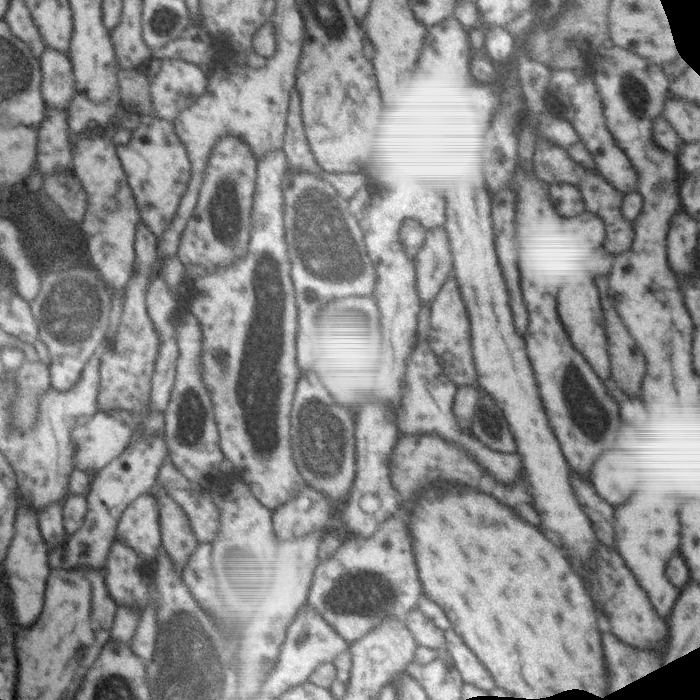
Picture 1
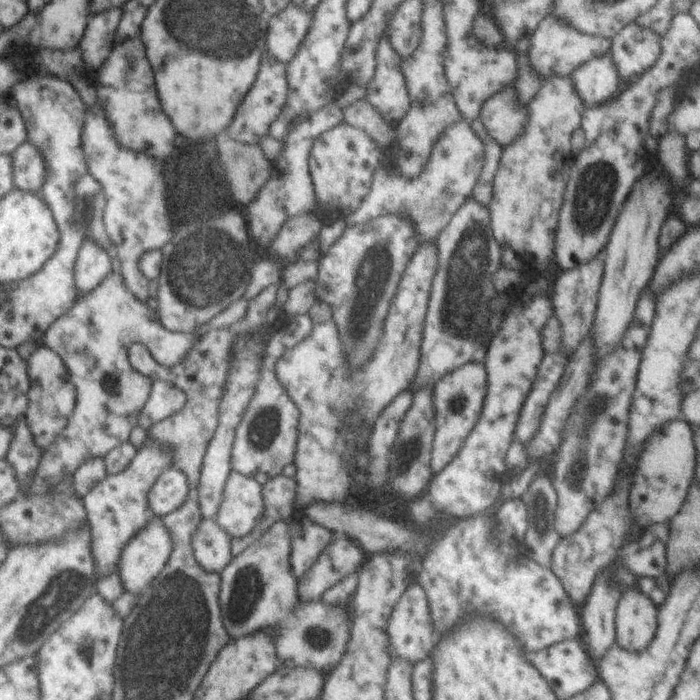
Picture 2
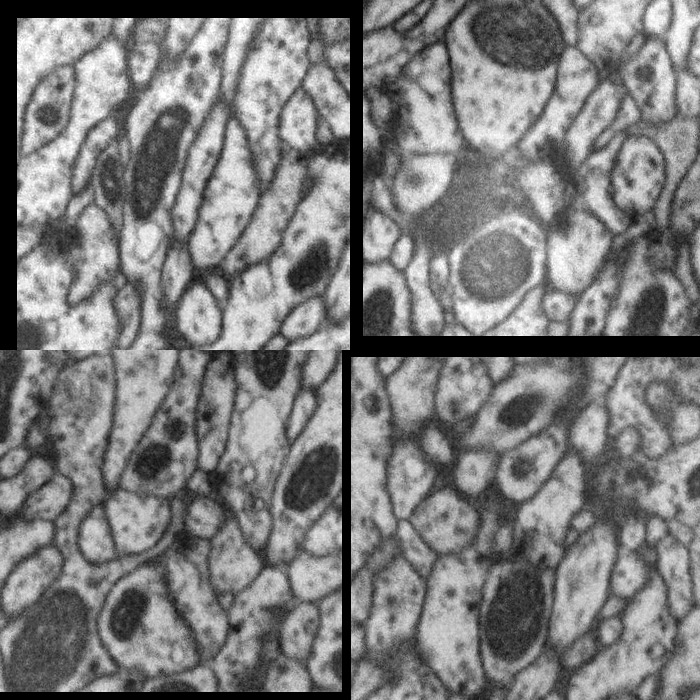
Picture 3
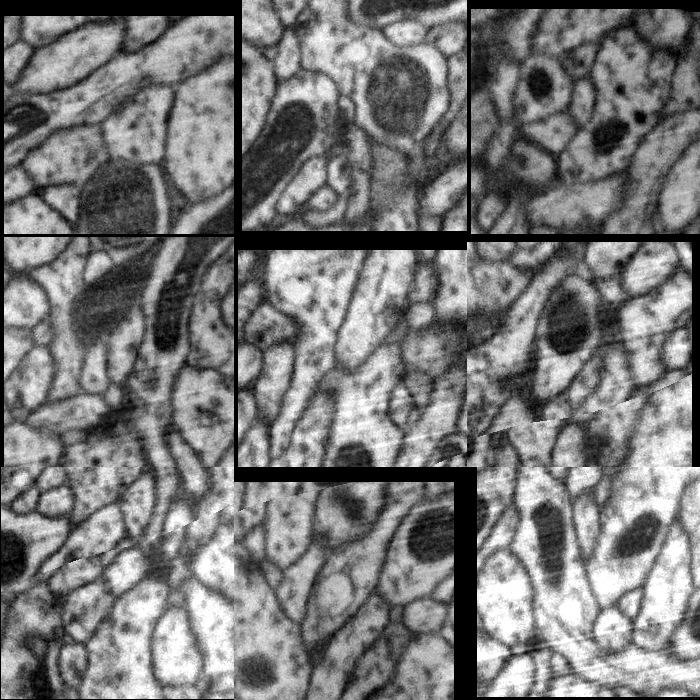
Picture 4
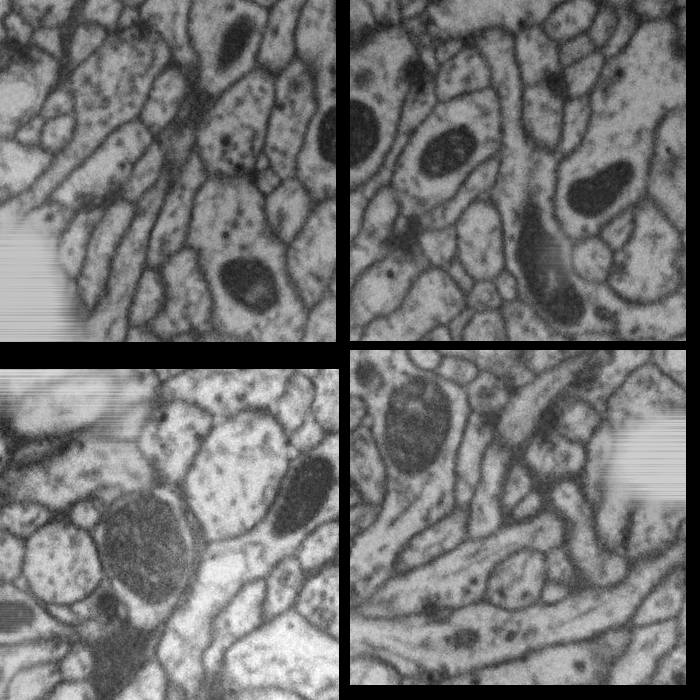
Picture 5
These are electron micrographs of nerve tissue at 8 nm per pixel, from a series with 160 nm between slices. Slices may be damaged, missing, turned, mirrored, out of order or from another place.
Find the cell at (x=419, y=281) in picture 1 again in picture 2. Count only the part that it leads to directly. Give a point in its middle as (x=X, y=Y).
(x=549, y=374)

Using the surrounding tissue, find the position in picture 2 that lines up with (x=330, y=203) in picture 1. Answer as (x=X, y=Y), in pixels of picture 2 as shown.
(x=479, y=276)

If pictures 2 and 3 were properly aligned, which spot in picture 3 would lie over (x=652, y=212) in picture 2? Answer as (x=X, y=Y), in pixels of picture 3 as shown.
(x=572, y=617)

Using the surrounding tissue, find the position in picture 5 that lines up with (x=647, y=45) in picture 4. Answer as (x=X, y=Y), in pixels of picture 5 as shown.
(x=669, y=363)

